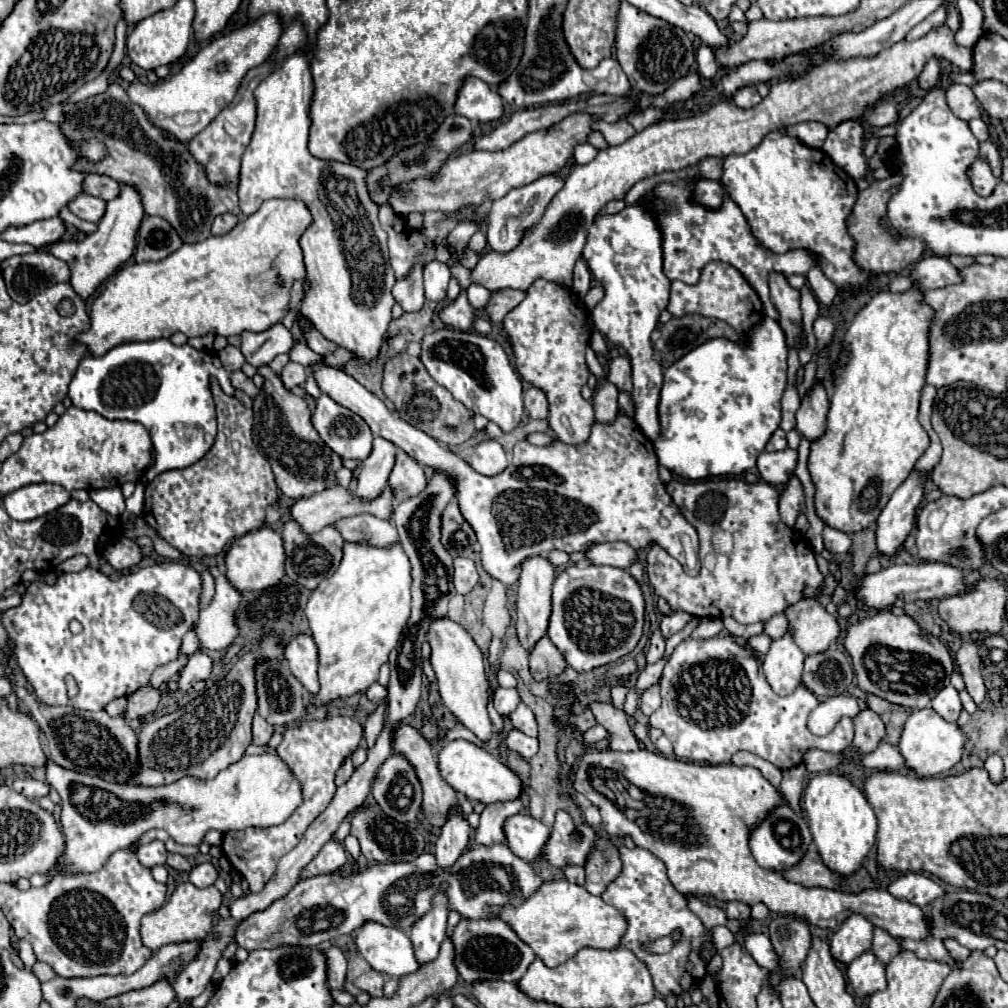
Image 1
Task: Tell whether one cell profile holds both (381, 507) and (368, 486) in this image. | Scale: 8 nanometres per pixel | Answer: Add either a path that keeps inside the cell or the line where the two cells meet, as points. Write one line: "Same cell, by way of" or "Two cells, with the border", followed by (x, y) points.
Two cells, with the border (348, 489), (349, 492), (351, 492), (353, 496), (357, 497), (359, 500), (369, 501), (374, 500), (377, 496), (382, 495), (383, 488), (389, 486)

